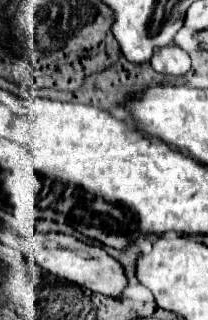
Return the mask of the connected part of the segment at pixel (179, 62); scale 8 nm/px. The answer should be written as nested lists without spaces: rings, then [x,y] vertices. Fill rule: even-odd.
[[[169,44],[169,46],[161,48],[161,50],[157,50],[157,54],[151,60],[151,66],[159,74],[183,76],[185,72],[189,72],[191,60],[189,60],[189,54],[185,50],[181,50],[179,46]]]

